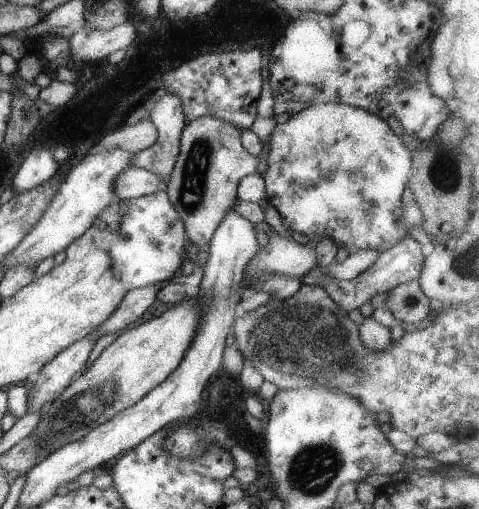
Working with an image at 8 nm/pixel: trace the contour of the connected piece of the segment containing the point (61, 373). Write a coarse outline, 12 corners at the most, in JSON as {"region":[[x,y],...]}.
{"region":[[98,328],[59,351],[27,391],[26,414],[40,411],[84,369]]}

